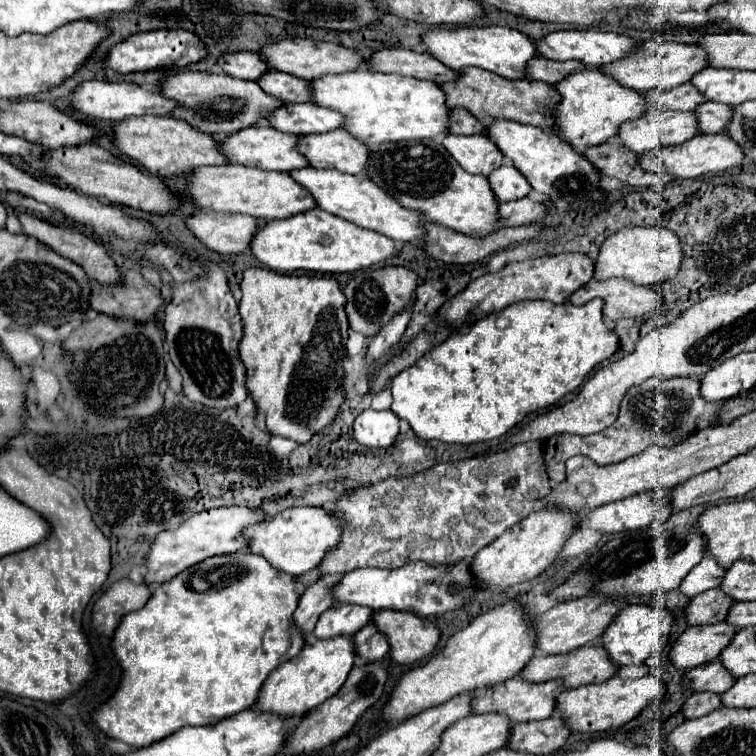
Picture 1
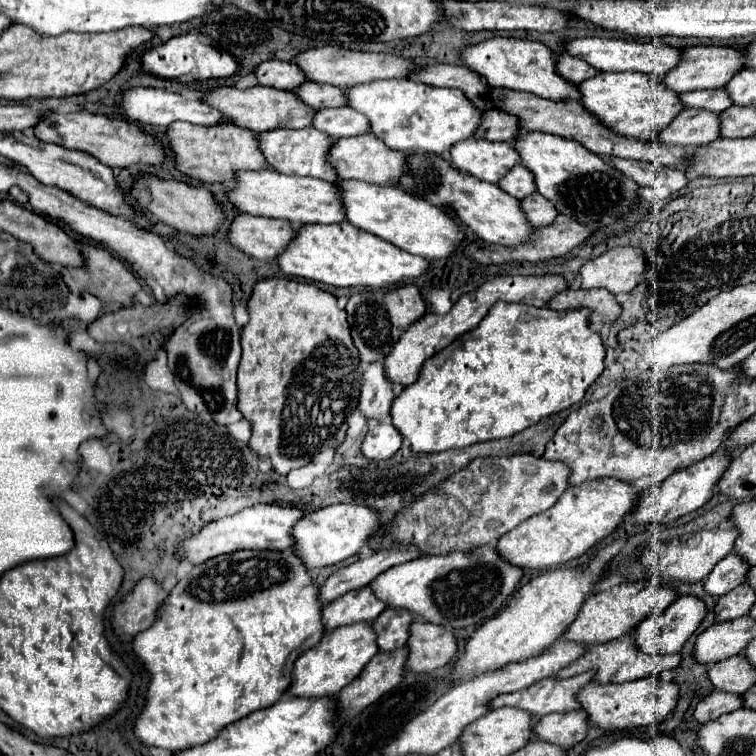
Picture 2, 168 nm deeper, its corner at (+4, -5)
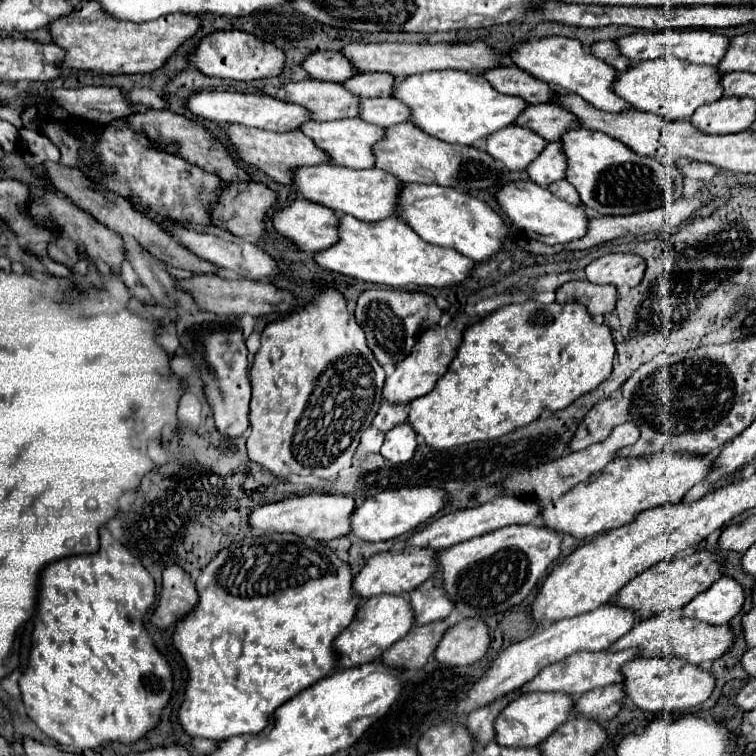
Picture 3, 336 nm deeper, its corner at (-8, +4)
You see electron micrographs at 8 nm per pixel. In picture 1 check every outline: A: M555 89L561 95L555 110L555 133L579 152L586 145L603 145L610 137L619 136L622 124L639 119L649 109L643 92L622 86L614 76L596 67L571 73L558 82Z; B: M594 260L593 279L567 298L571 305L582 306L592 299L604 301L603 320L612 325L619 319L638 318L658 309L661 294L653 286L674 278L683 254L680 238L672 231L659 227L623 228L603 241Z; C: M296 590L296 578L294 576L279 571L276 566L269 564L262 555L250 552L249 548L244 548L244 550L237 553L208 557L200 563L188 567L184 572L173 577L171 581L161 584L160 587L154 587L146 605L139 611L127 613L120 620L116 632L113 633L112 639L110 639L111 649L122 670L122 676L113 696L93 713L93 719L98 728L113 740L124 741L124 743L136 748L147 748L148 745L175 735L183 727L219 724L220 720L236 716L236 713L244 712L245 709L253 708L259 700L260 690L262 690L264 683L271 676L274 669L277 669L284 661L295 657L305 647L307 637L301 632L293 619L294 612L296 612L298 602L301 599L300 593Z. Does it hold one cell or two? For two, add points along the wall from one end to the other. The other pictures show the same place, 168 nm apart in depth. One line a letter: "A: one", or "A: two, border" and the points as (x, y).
A: one
B: two, border (593, 278), (601, 280), (620, 277), (636, 284), (652, 286)
C: one

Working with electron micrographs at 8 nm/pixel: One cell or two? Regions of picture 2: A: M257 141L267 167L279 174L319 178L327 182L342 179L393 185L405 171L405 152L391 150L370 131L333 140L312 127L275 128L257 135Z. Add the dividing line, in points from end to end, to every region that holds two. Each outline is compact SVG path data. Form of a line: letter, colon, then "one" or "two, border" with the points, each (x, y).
A: two, border (334, 140), (325, 153), (325, 157), (335, 170), (337, 178)

